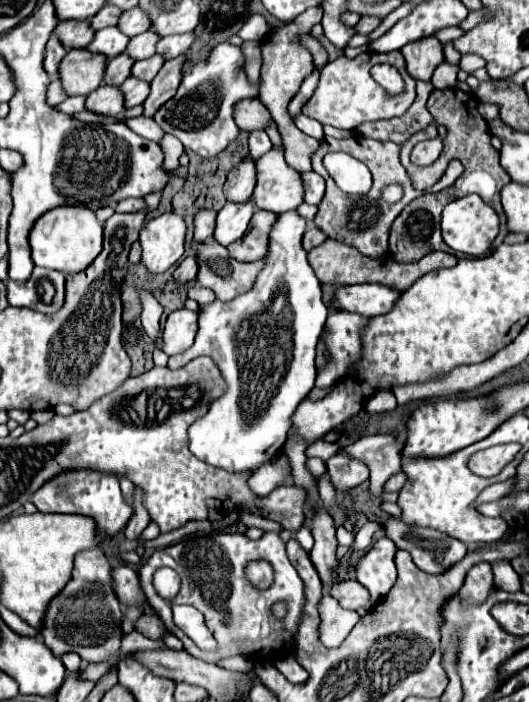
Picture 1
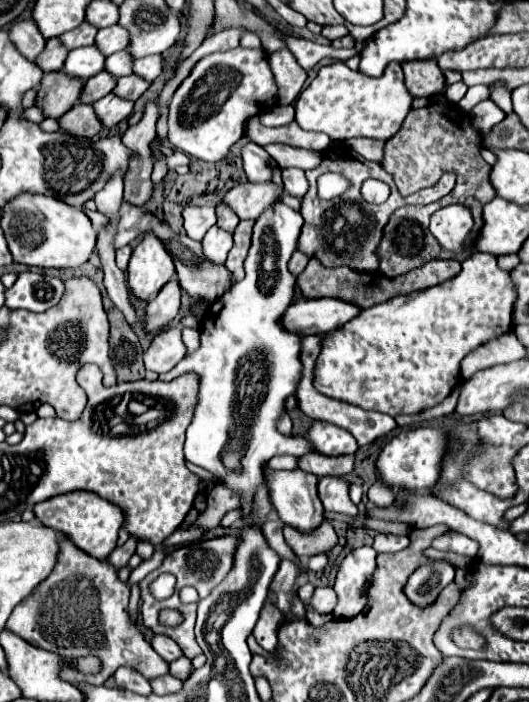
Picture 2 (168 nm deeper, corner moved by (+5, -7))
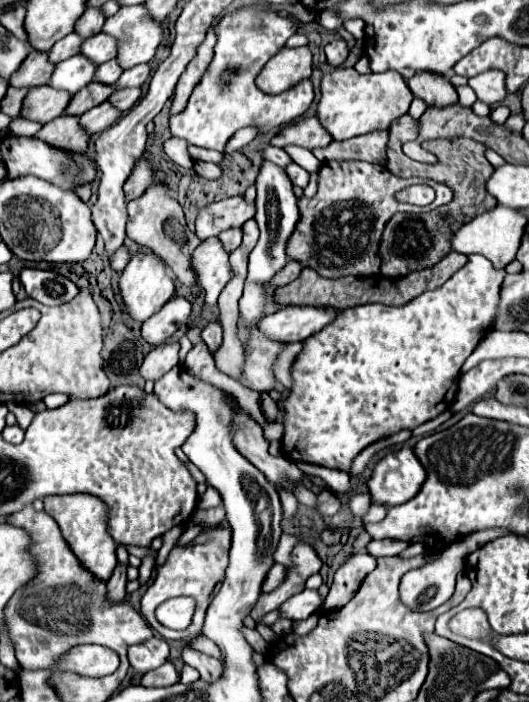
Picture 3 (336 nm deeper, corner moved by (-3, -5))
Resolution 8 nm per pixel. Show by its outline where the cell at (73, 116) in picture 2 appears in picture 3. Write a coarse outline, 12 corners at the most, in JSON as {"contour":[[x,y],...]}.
{"contour":[[61,115],[35,135],[53,147],[85,153],[91,135],[77,115]]}

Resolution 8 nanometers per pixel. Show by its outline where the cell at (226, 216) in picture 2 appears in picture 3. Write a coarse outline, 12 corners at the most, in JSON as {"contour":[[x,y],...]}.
{"contour":[[241,227],[219,233],[227,251],[241,245]]}

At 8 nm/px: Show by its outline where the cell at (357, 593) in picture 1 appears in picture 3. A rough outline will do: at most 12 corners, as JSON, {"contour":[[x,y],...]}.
{"contour":[[305,589],[287,599],[279,611],[301,621],[323,603],[319,591]]}

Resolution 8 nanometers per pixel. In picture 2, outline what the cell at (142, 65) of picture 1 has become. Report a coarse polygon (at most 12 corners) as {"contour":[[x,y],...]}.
{"contour":[[137,75],[117,79],[113,93],[137,101],[149,87]]}

